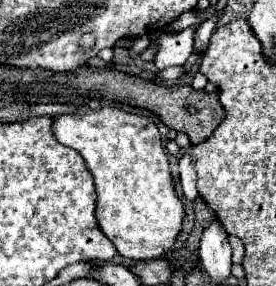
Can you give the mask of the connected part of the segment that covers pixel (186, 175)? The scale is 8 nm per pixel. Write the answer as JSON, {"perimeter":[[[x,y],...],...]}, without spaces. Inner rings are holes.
{"perimeter":[[[184,156],[180,160],[180,184],[182,184],[182,192],[188,200],[202,200],[202,196],[198,196],[196,190],[196,174],[194,174],[194,166],[192,166],[192,158]]]}

